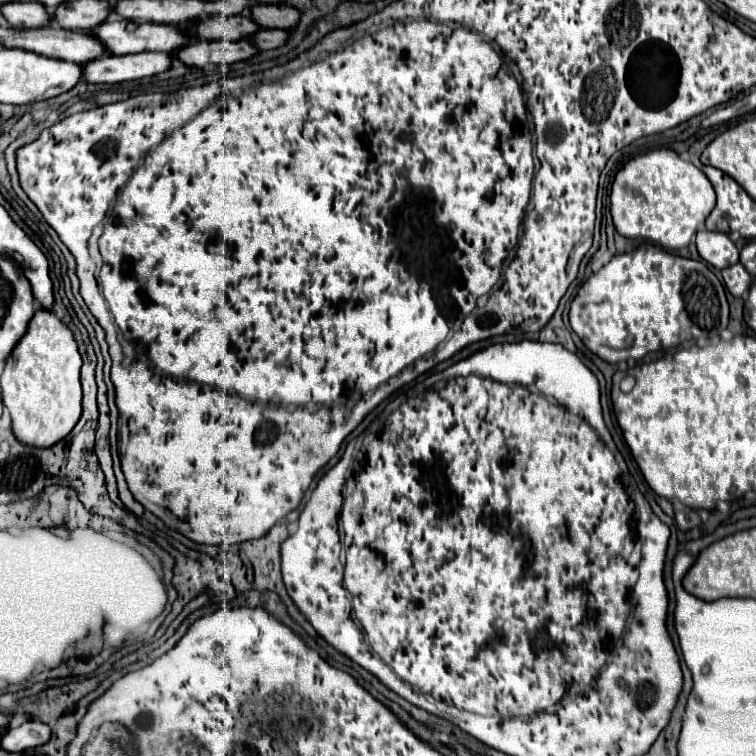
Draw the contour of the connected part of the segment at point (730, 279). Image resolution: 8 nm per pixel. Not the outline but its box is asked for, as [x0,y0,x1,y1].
[722,263,752,297]

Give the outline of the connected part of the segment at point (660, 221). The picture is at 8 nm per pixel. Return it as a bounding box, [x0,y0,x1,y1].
[610,149,716,249]

